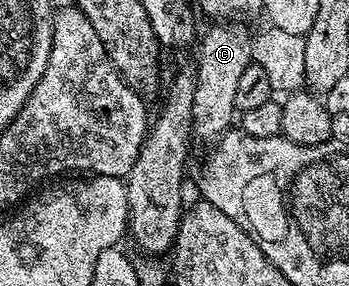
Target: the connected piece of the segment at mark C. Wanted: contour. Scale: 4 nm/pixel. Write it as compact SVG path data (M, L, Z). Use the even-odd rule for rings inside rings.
M216 23L208 34L201 36L200 54L196 57L196 86L192 104L192 137L200 141L219 142L237 116L236 96L238 82L246 67L254 64L252 59L252 37L236 23ZM232 116L233 121L232 121Z

